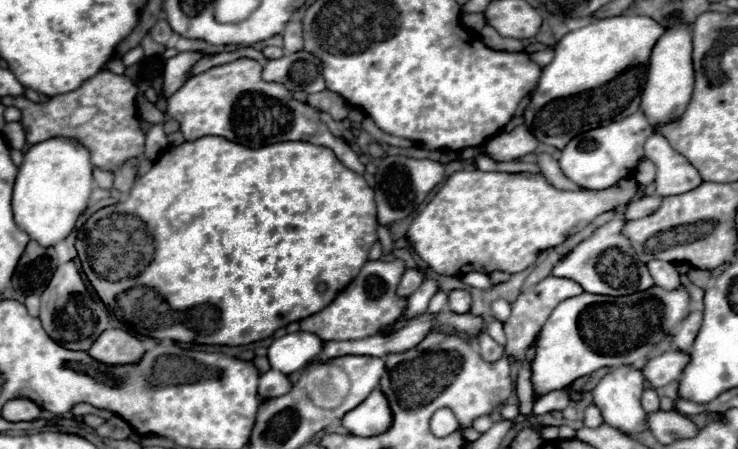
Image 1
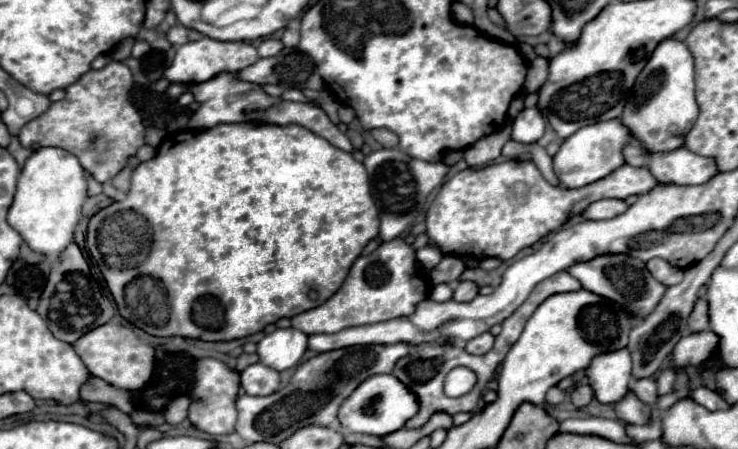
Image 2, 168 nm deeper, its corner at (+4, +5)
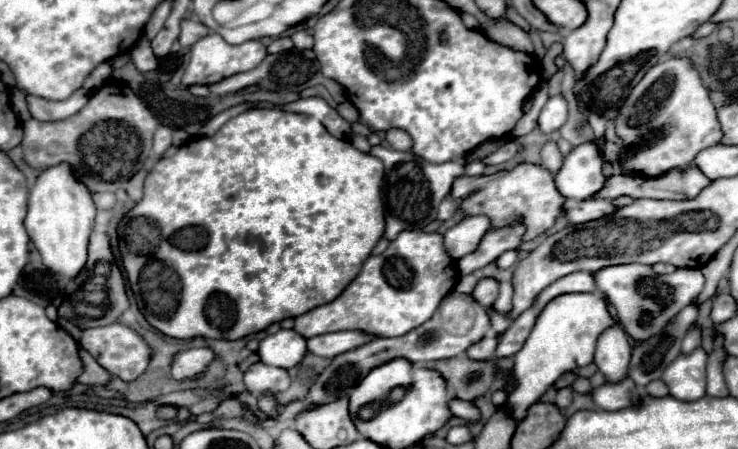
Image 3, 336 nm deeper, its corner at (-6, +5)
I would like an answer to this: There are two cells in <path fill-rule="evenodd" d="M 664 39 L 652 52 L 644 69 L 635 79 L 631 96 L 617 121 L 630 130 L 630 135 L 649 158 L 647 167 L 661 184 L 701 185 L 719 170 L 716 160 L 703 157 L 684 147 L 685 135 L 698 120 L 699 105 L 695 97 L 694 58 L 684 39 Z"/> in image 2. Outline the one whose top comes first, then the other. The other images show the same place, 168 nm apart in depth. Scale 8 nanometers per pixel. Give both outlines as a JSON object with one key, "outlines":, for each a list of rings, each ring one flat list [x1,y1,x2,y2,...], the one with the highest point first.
{"outlines":[[[664,39,652,52,644,69,635,79,631,96,617,121,630,130,630,135,643,151,667,153,685,145,685,135,698,120,699,105,695,97,694,58,684,39]],[[684,146,667,153,650,153,647,154,647,158,649,158,647,167,661,184,701,185,719,172,716,160,693,153]]]}

